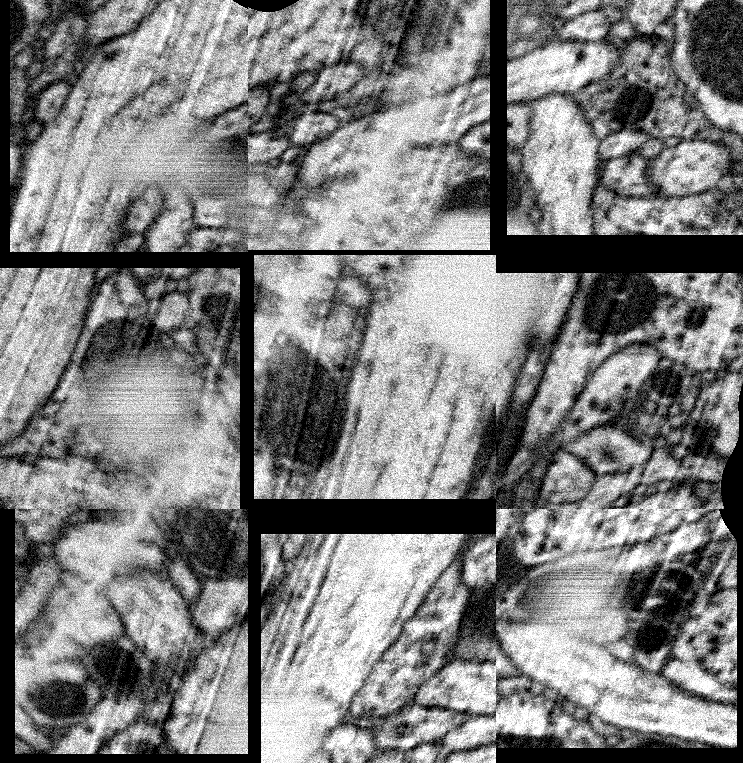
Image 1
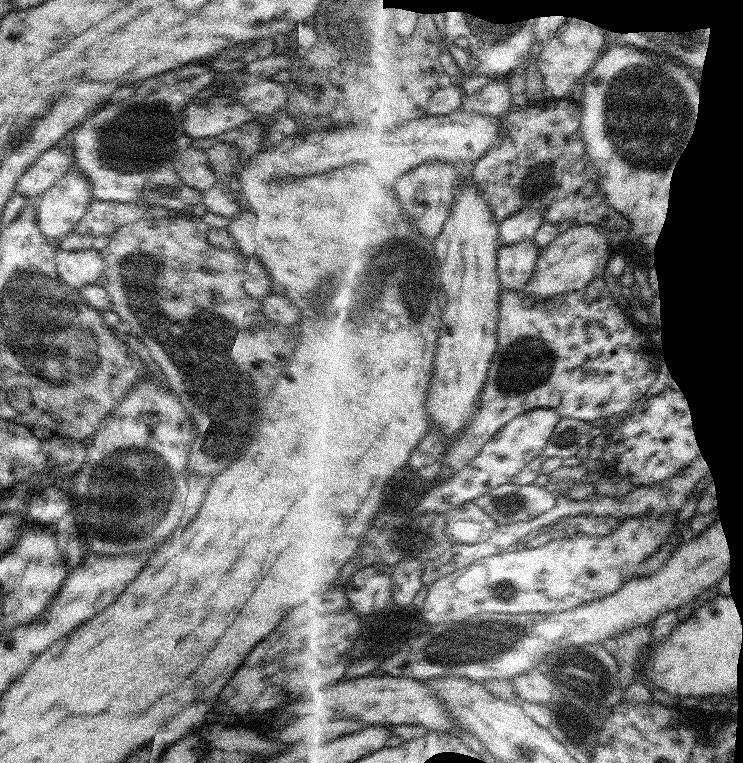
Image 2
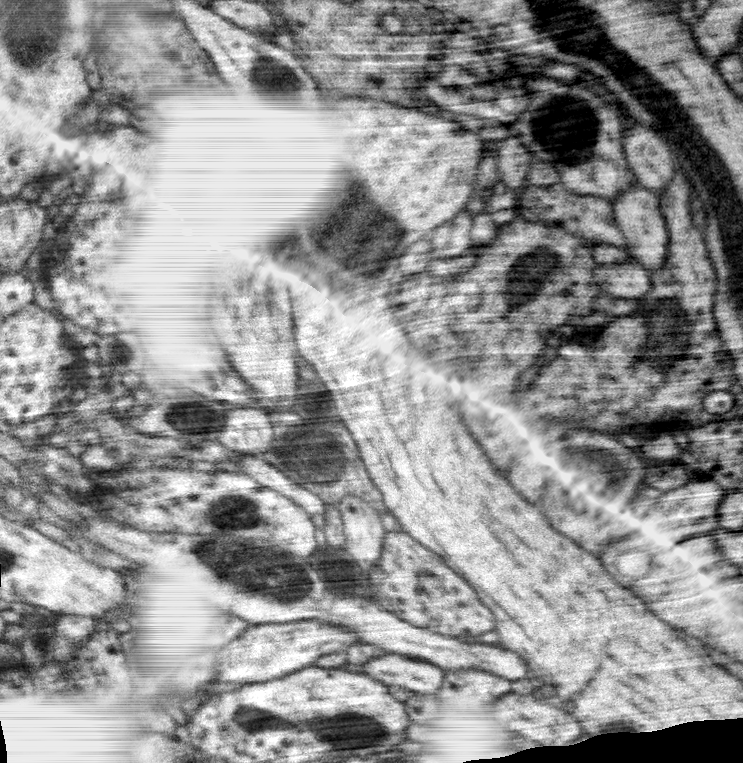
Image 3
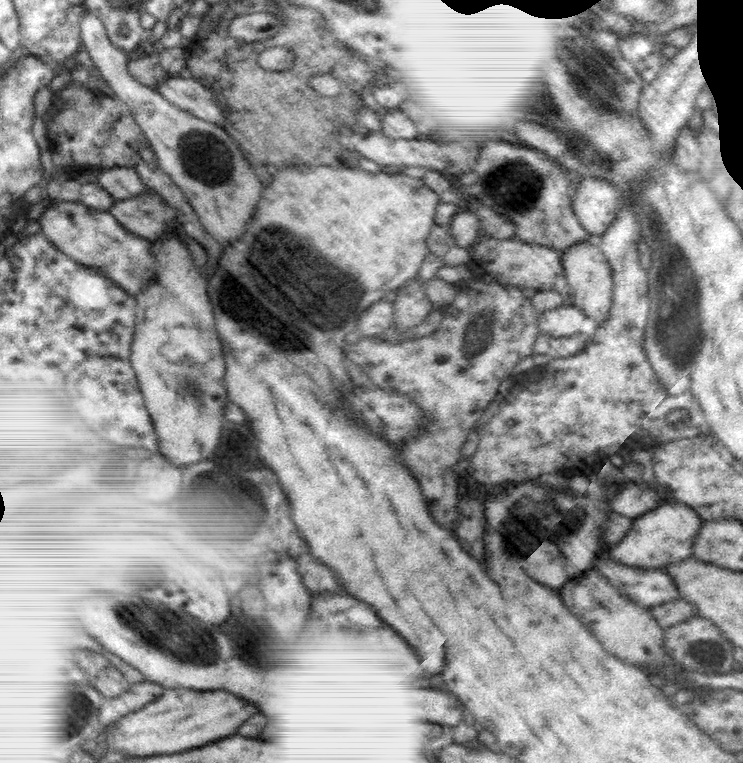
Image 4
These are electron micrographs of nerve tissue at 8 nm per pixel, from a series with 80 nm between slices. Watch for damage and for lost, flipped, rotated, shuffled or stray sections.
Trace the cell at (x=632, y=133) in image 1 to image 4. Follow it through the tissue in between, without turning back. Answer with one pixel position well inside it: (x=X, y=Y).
(x=122, y=184)

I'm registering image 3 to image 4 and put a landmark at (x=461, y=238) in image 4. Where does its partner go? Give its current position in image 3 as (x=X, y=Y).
(x=512, y=183)

